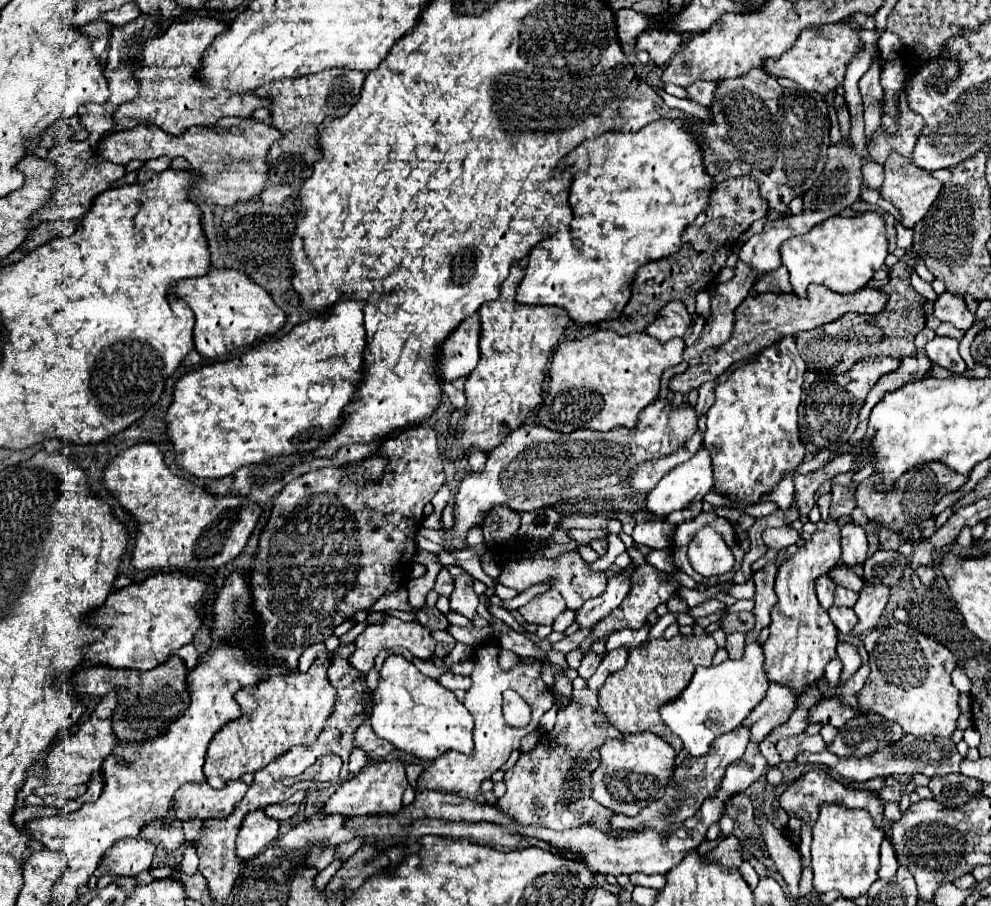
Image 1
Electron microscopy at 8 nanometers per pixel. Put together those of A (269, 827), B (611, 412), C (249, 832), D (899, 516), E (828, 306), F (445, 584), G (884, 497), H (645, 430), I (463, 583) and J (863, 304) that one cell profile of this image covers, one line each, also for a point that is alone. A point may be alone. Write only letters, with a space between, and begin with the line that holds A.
A C
B
D G
E J
F
H
I

